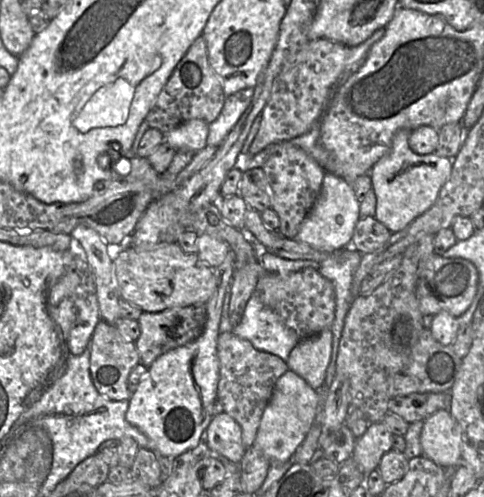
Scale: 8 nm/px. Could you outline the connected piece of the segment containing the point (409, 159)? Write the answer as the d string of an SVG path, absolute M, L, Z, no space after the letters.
M398 130L393 136L390 150L370 171L372 189L377 198L375 218L391 233L404 229L435 203L452 171L453 159L439 156L436 152L427 155L413 152L408 141L412 131Z

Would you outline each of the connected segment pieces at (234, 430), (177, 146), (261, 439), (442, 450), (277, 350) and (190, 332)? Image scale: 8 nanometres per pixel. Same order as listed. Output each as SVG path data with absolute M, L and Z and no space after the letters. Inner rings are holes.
M226 412L213 416L205 429L205 441L214 452L234 463L241 463L246 452L240 425Z
M191 119L164 133L164 142L176 151L196 153L207 145L208 134L207 122Z
M288 369L274 385L252 446L259 448L271 462L290 461L314 421L317 405L316 390L302 377Z
M440 409L423 421L422 456L442 468L456 468L461 461L461 427L448 410Z
M256 291L253 292L247 301L242 319L236 327L232 326L229 319L229 305L230 295L225 295L219 324L219 333L232 331L239 338L249 341L254 348L274 354L287 362L290 352L298 343L300 337L293 329L284 323L283 319L275 311L262 303Z
M206 304L174 307L156 313L142 312L137 321L140 336L135 341L135 346L140 363L149 367L162 354L196 340L203 333L207 321Z

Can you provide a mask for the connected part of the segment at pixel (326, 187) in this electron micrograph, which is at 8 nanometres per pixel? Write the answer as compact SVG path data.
M326 172L320 193L312 208L302 221L294 239L305 242L313 248L333 253L351 245L354 228L359 216L359 204L353 188L342 177Z

